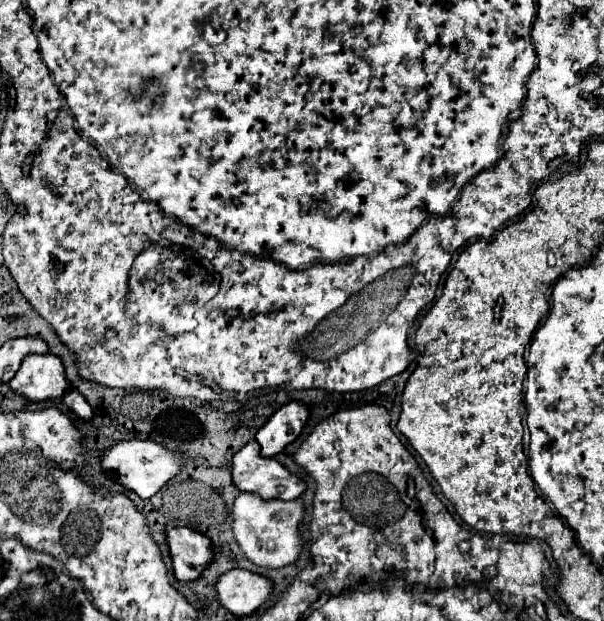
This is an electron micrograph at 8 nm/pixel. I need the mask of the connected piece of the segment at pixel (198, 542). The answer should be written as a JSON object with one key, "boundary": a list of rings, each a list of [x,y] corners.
{"boundary":[[[167,528],[171,560],[177,580],[191,582],[203,576],[203,570],[213,562],[215,550],[211,540],[191,528]]]}

